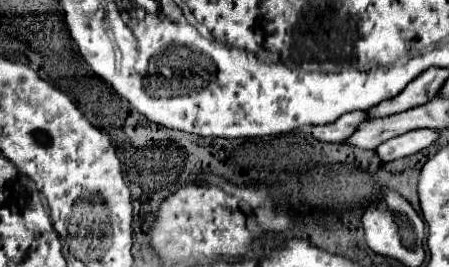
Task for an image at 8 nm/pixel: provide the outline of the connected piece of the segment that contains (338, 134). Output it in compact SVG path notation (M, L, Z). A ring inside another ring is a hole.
M350 112L346 116L340 116L336 122L326 126L314 126L312 134L314 138L322 142L344 142L352 136L352 132L358 128L358 124L370 120L366 112Z

